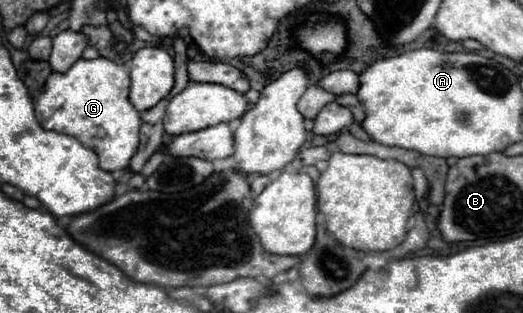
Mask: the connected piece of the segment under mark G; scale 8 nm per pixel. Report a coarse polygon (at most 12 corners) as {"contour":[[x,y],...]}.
{"contour":[[78,59],[52,73],[38,123],[126,169],[140,115],[126,65]]}

